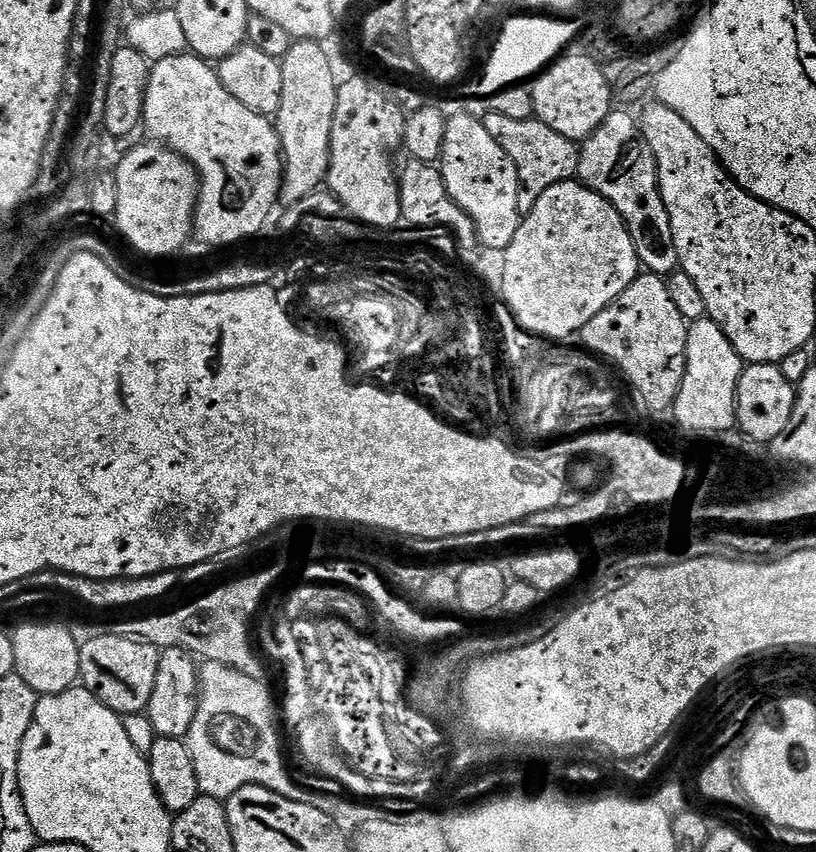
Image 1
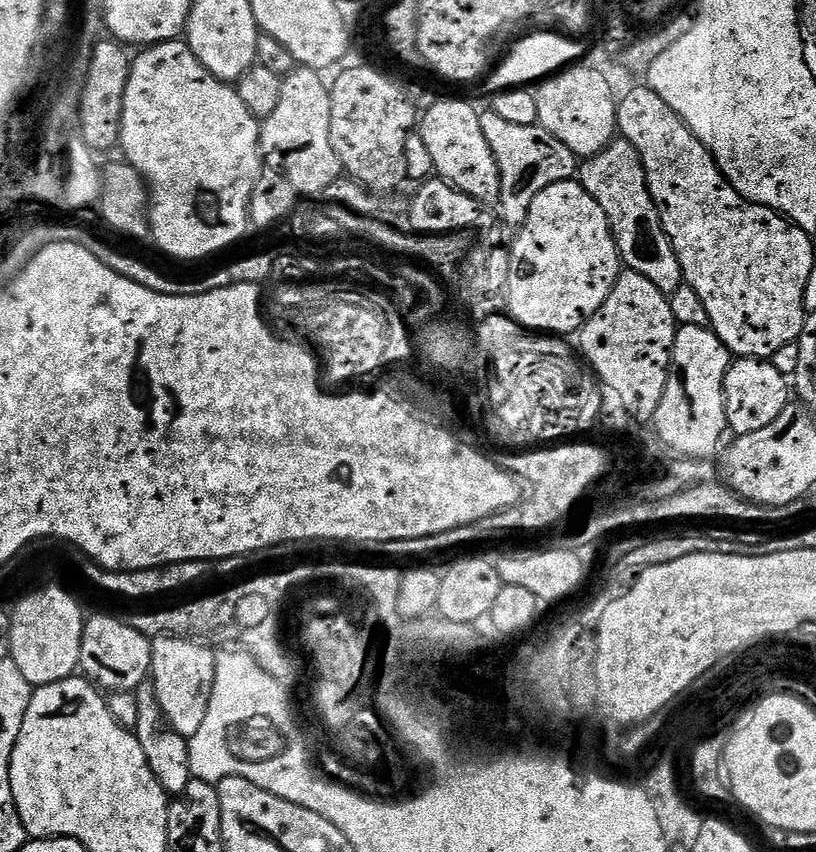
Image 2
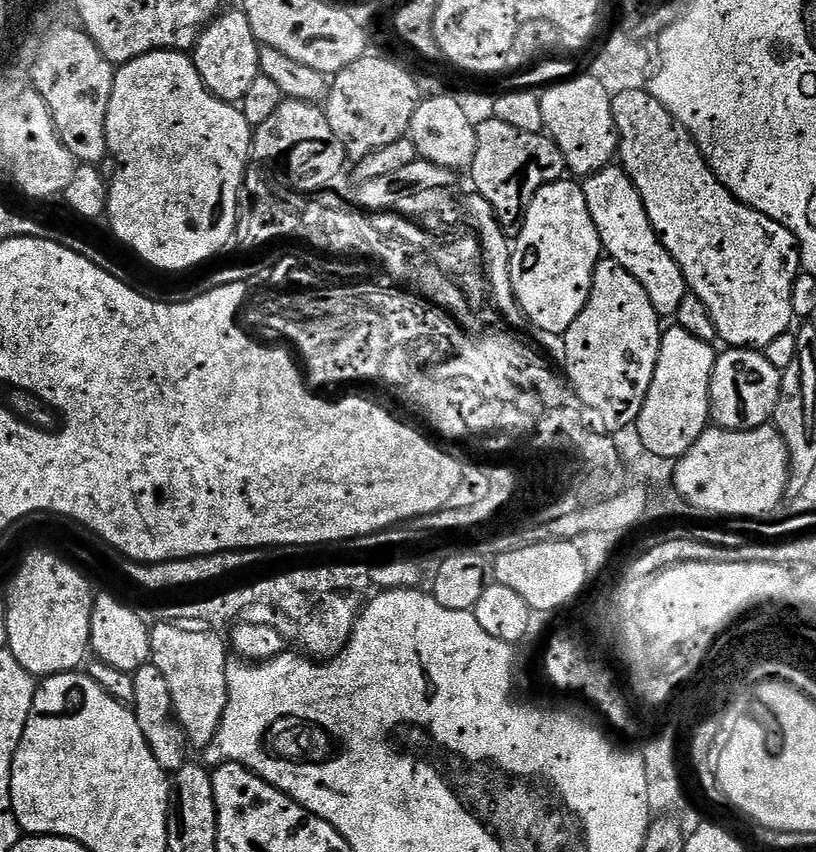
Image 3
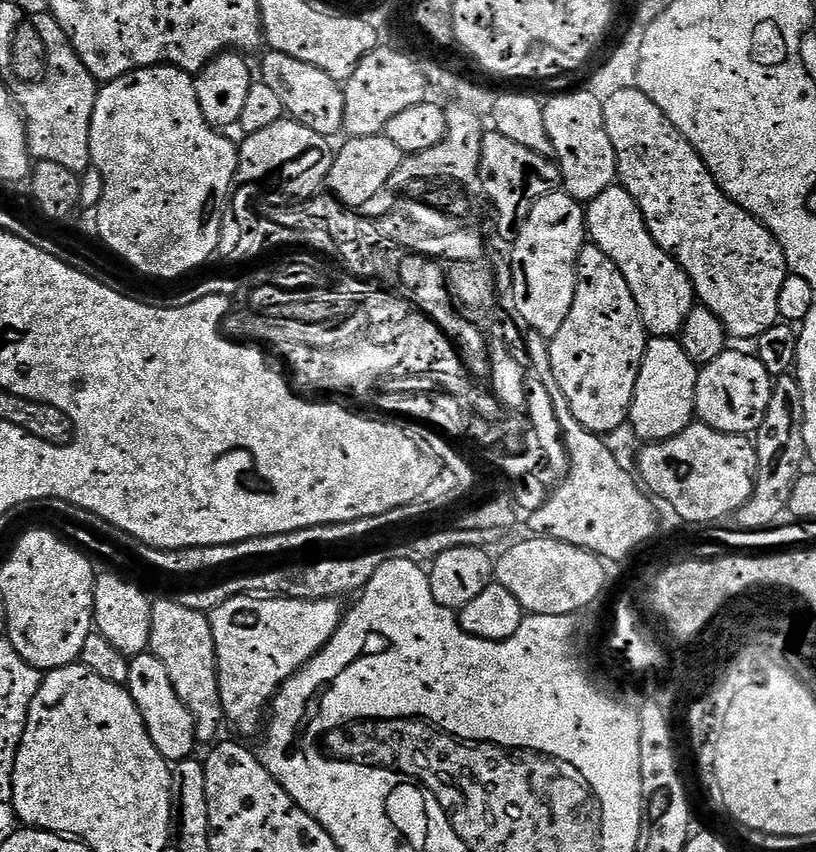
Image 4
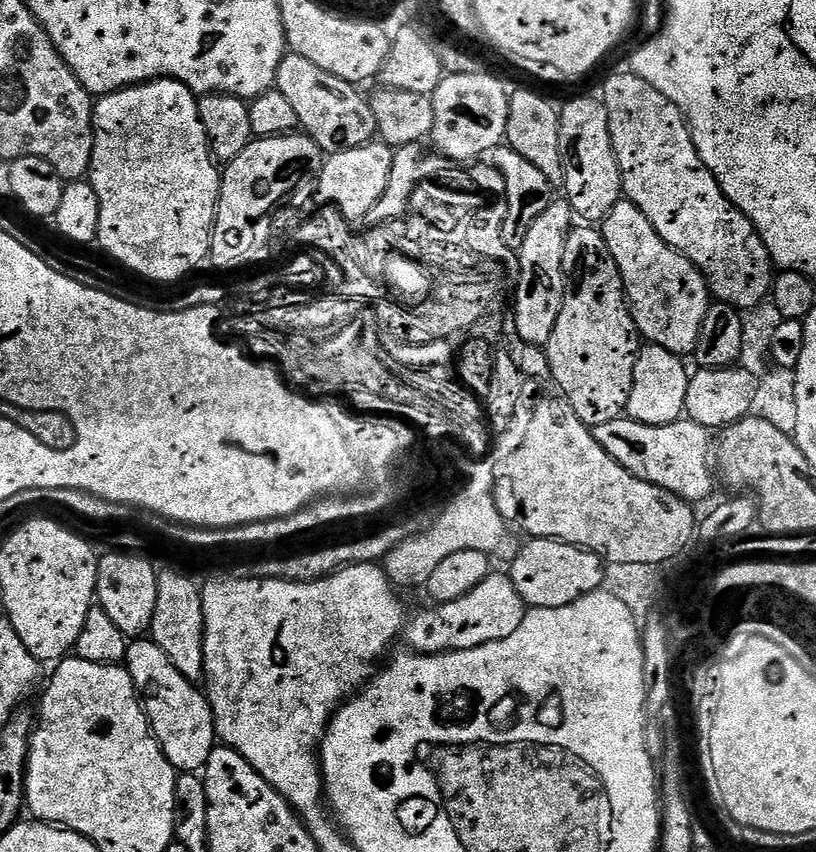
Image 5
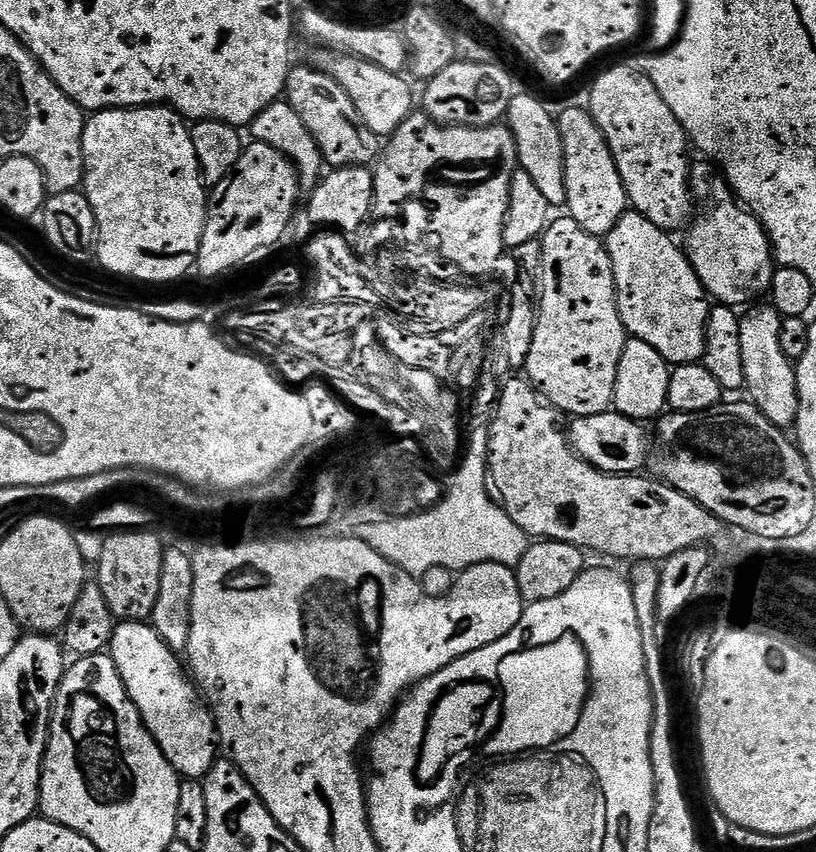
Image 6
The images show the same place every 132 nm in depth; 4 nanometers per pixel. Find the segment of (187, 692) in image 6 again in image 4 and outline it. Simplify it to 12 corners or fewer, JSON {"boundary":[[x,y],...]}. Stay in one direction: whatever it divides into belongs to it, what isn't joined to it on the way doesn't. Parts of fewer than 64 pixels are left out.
{"boundary":[[151,651],[126,687],[169,762],[198,748],[196,723]]}

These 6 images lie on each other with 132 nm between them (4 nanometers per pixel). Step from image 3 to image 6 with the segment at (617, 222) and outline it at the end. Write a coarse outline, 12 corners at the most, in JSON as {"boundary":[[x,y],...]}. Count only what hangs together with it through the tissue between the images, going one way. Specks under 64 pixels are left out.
{"boundary":[[640,212],[606,238],[629,337],[704,358],[710,300]]}

